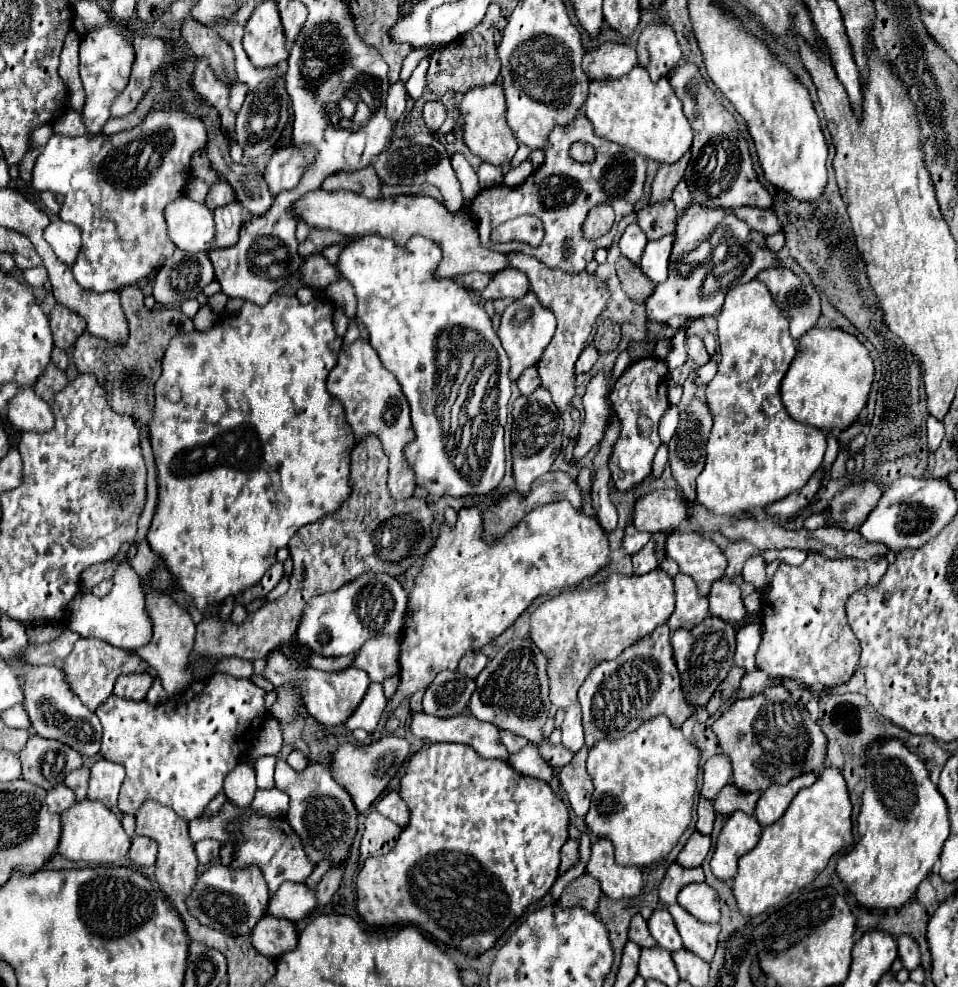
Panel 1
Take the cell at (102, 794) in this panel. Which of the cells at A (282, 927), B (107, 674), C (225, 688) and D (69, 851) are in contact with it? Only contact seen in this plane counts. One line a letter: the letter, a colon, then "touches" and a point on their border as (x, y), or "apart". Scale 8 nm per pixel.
A: apart
B: apart
C: touches (124, 776)
D: touches (101, 803)

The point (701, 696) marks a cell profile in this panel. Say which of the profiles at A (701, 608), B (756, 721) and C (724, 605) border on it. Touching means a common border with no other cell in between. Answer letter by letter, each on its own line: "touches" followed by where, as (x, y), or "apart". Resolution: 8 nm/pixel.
A: touches (692, 627)
B: apart
C: touches (724, 619)

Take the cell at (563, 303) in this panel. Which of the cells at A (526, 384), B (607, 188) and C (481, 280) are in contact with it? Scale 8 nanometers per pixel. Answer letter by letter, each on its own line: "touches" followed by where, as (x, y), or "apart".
A: touches (539, 374)
B: touches (544, 263)
C: apart

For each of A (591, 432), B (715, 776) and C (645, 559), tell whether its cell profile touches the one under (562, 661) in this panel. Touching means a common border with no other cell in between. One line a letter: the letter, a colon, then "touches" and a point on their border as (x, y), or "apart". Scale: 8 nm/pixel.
A: apart
B: apart
C: touches (646, 572)

